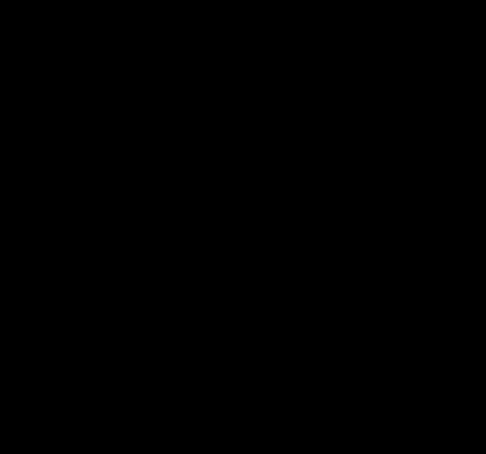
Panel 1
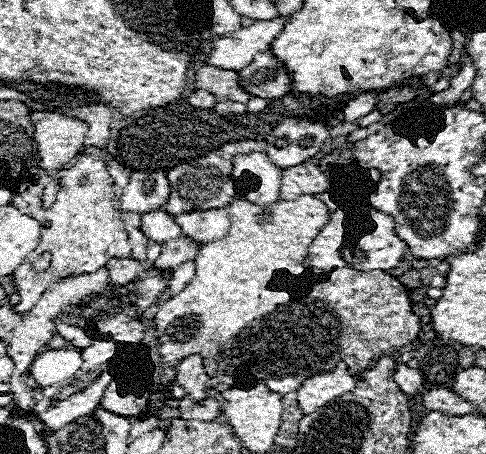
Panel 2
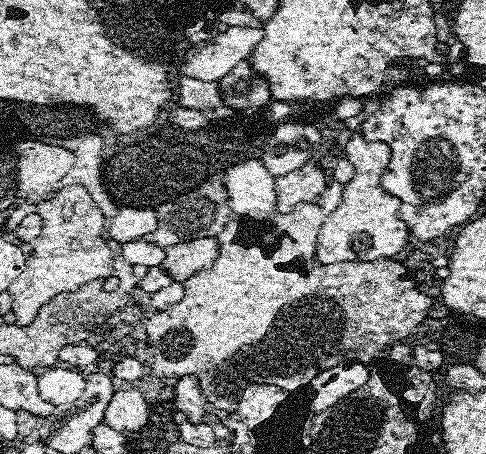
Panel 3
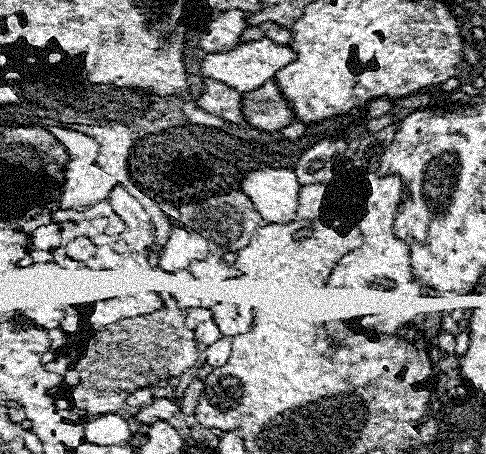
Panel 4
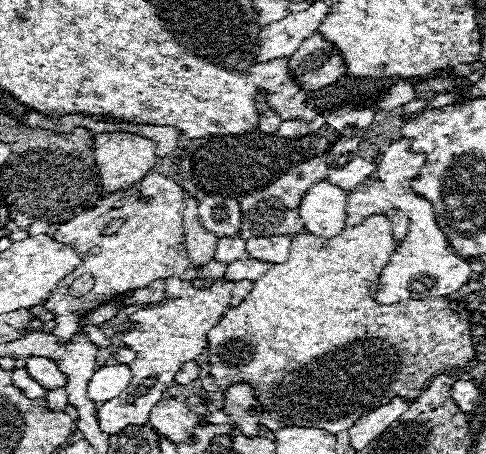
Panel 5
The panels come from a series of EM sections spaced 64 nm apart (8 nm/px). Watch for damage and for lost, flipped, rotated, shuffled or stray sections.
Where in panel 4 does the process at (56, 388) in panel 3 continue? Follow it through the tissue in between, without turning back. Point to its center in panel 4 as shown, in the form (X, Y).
(106, 431)

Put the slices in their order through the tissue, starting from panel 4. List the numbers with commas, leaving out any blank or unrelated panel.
4, 3, 2, 5

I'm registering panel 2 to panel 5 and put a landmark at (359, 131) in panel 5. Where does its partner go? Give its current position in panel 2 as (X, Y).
(320, 142)

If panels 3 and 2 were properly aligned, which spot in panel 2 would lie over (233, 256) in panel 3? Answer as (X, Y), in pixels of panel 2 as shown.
(235, 235)

